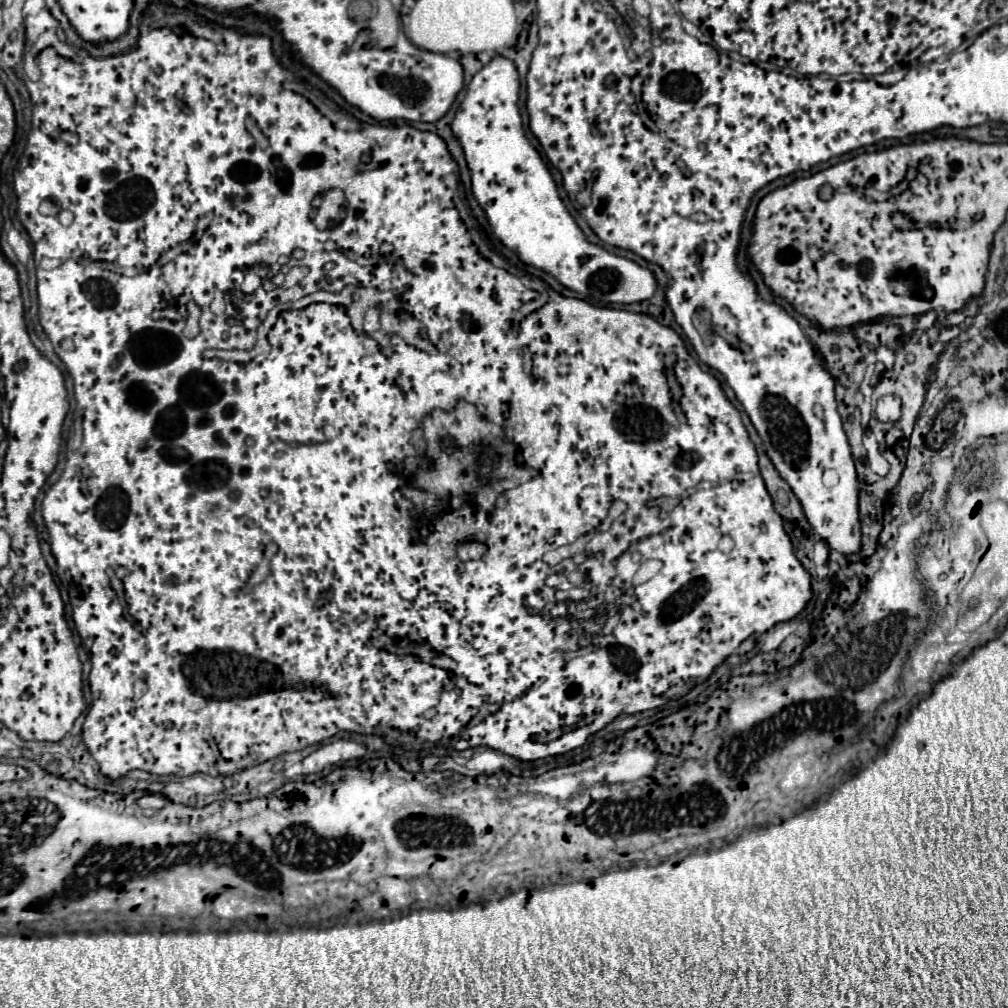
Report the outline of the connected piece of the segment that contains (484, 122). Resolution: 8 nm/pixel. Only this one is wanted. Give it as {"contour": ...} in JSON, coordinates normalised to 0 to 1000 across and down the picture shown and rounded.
{"contour":[[[490,56],[470,73],[462,97],[450,115],[448,131],[460,147],[468,171],[468,190],[482,208],[490,232],[500,244],[514,250],[516,258],[546,270],[562,286],[595,302],[627,302],[649,294],[651,274],[635,262],[585,242],[560,200],[536,153],[522,139],[514,111],[514,71],[508,60]]]}

